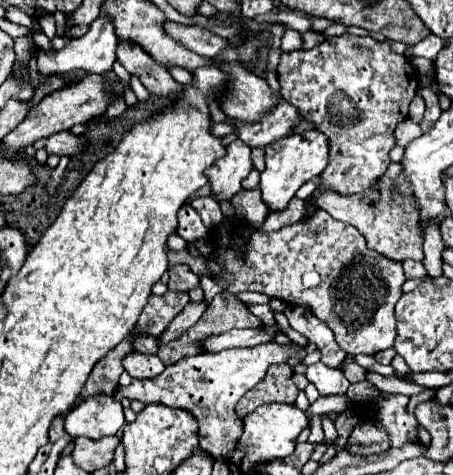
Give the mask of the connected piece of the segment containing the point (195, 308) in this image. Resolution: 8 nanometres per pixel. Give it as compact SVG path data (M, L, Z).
M189 301L185 305L185 309L171 321L169 329L159 337L159 343L169 343L169 341L177 339L181 333L185 333L185 329L193 327L201 319L201 315L205 313L205 307L207 307L207 301L201 301L201 303Z

